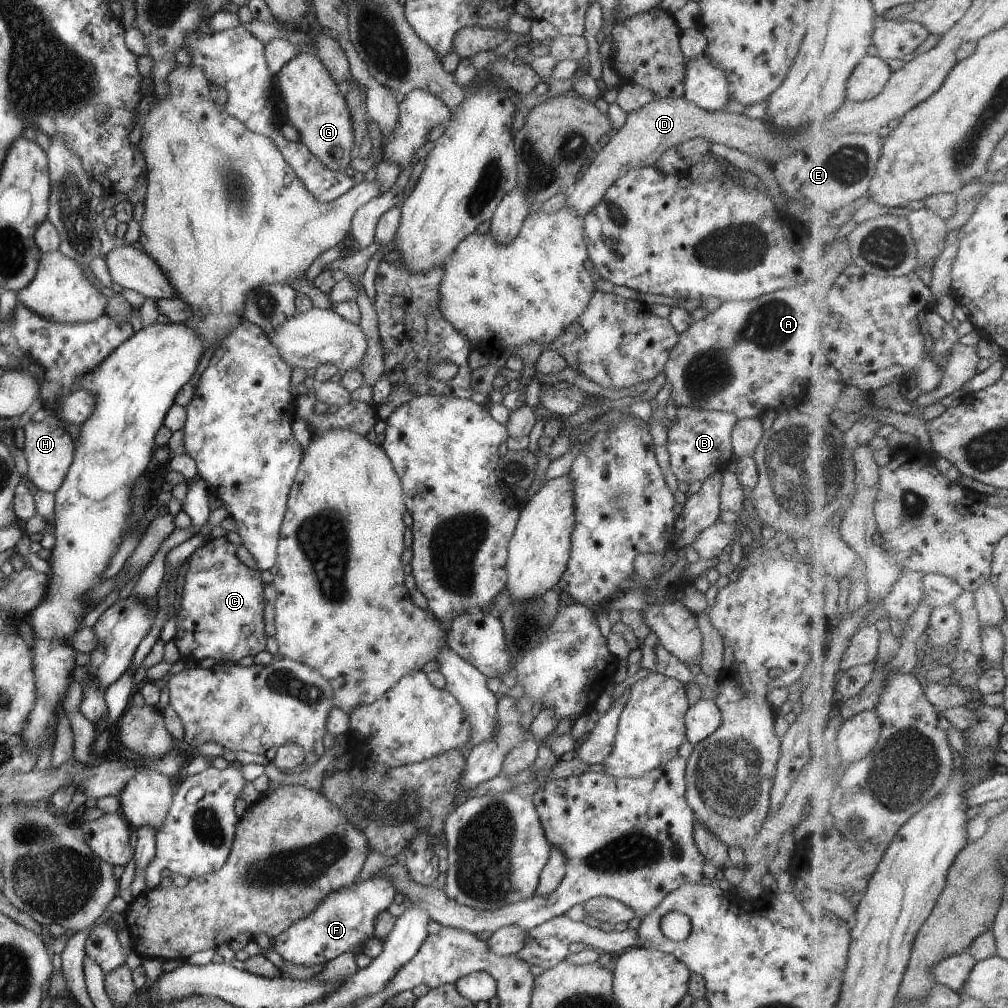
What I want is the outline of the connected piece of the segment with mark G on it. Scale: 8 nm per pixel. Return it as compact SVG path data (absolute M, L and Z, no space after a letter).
M300 52L285 62L274 75L283 102L284 120L298 130L299 142L328 169L348 170L349 150L353 146L352 122L344 101L344 92L329 76L321 61L311 53Z

